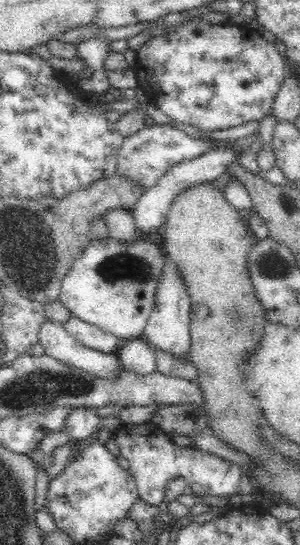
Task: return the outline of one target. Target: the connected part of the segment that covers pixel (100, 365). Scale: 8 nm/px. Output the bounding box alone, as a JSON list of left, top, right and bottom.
[37,320,124,377]

